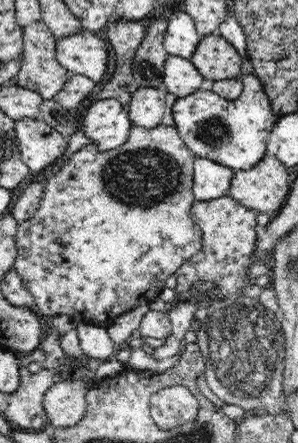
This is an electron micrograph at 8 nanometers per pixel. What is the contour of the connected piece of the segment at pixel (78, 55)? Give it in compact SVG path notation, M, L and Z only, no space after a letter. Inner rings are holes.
M93 32L60 38L56 47L57 61L71 74L87 76L97 84L107 80L104 78L109 63L107 47Z

